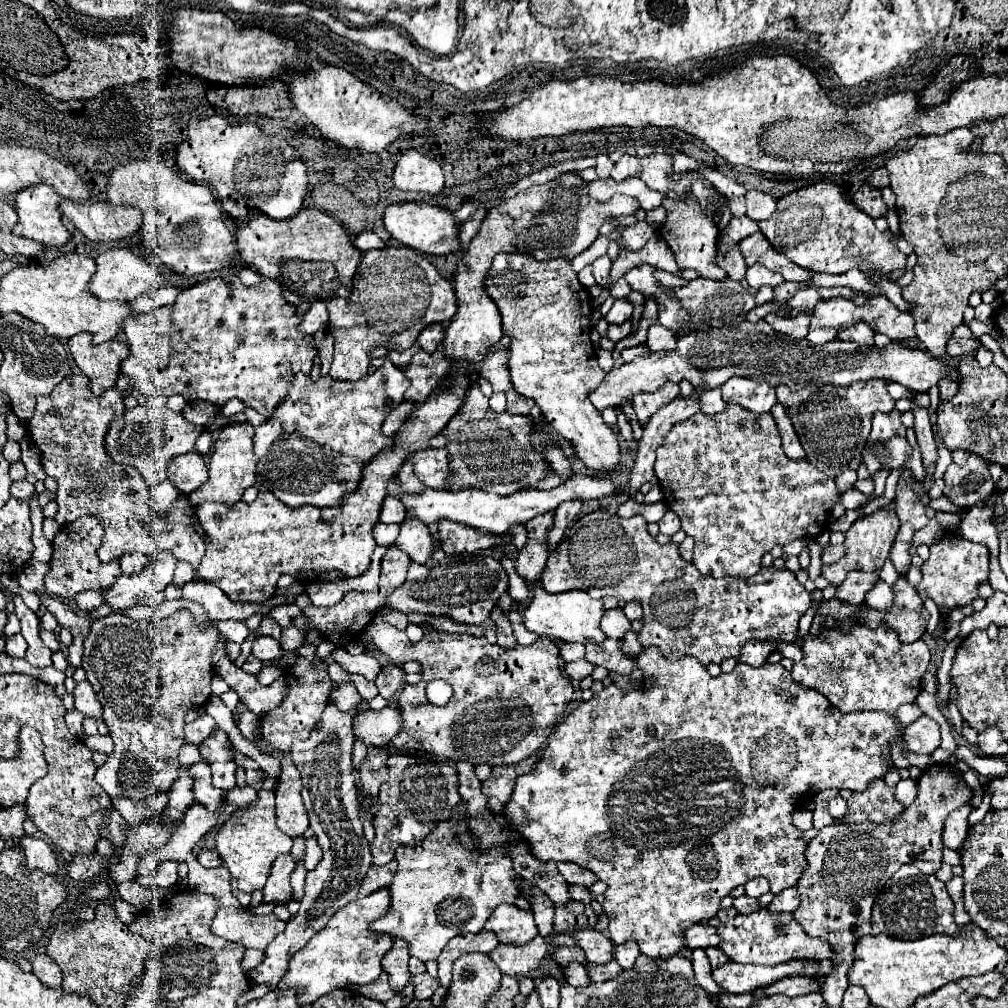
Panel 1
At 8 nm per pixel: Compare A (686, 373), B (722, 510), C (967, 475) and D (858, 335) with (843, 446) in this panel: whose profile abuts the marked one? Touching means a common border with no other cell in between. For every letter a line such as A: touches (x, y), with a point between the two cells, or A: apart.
A: touches (832, 384)
B: touches (819, 469)
C: apart
D: apart

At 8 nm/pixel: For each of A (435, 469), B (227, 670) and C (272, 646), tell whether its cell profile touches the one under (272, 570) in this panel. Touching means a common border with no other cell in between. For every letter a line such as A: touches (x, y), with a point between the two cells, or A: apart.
A: touches (419, 449)
B: apart
C: apart

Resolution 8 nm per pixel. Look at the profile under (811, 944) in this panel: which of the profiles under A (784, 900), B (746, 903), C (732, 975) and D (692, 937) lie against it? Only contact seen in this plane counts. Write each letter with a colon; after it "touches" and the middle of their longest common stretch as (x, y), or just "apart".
A: touches (779, 911)
B: touches (749, 913)
C: touches (778, 963)
D: touches (719, 935)

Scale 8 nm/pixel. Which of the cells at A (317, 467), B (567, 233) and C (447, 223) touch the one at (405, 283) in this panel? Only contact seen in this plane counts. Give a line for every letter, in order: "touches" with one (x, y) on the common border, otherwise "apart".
A: touches (346, 380)
B: touches (455, 302)
C: touches (412, 249)

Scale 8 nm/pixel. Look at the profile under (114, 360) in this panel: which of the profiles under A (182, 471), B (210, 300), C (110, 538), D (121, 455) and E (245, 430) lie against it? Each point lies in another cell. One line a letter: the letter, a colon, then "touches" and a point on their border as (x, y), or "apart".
A: apart
B: touches (125, 359)
C: touches (91, 389)
D: apart
E: apart

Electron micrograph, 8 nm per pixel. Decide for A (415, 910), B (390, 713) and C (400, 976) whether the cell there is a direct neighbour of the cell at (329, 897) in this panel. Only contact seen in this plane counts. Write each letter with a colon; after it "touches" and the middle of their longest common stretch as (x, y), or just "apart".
A: apart
B: touches (354, 723)
C: apart

